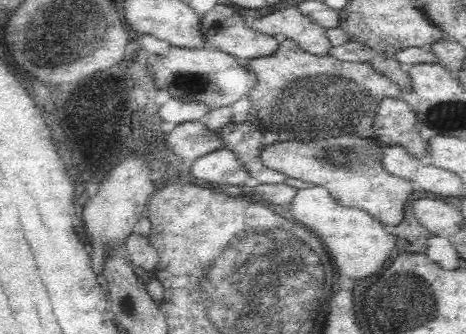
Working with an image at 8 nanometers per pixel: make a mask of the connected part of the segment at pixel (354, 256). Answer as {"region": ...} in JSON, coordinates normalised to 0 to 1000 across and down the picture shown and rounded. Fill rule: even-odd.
{"region":[[[691,554],[644,566],[614,632],[700,722],[730,814],[760,838],[785,838],[815,820],[833,796],[841,749],[858,737],[858,707],[843,701],[813,653],[770,617],[732,608]]]}

